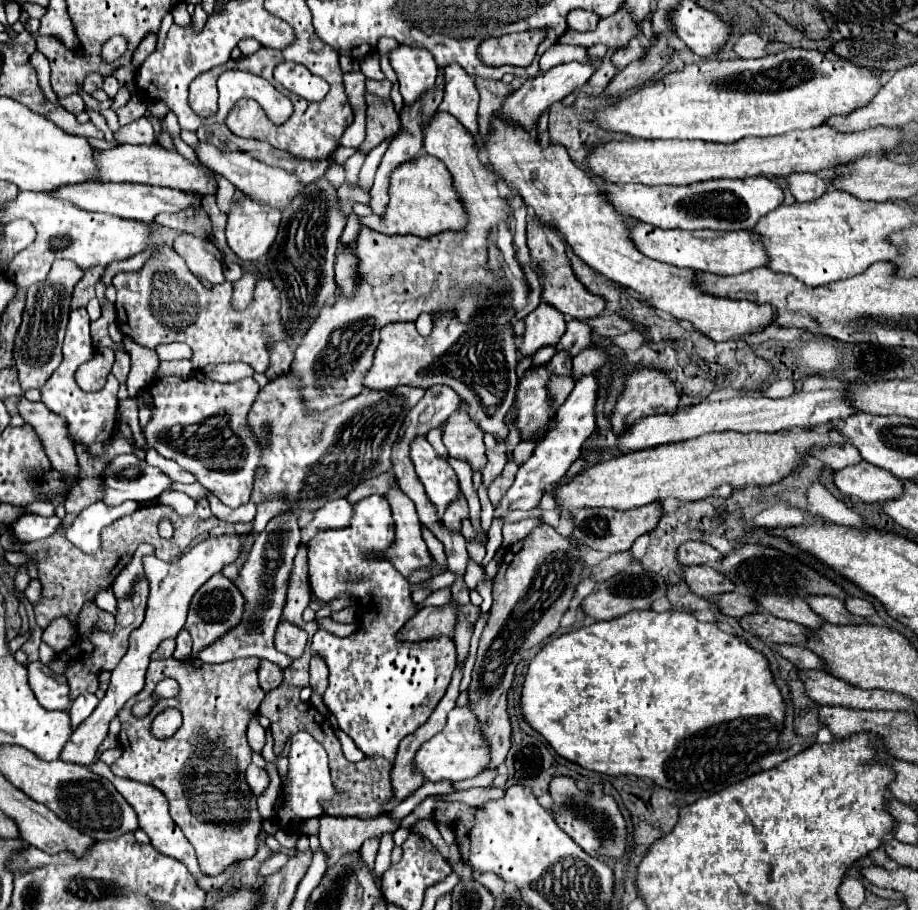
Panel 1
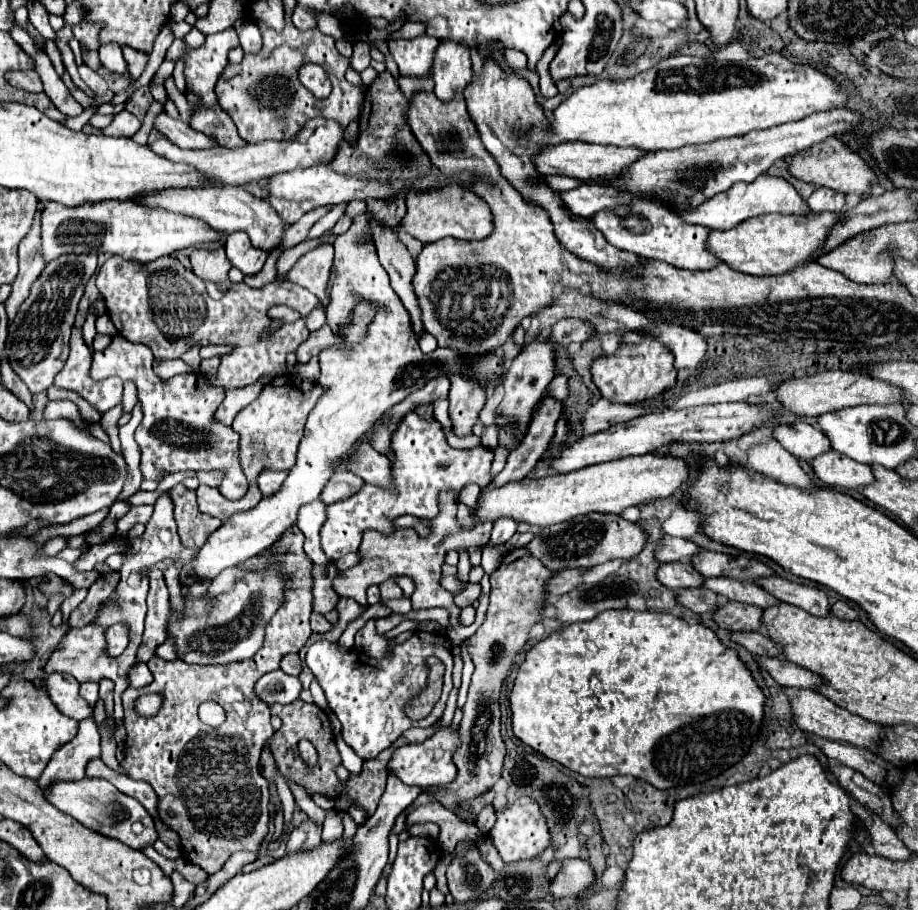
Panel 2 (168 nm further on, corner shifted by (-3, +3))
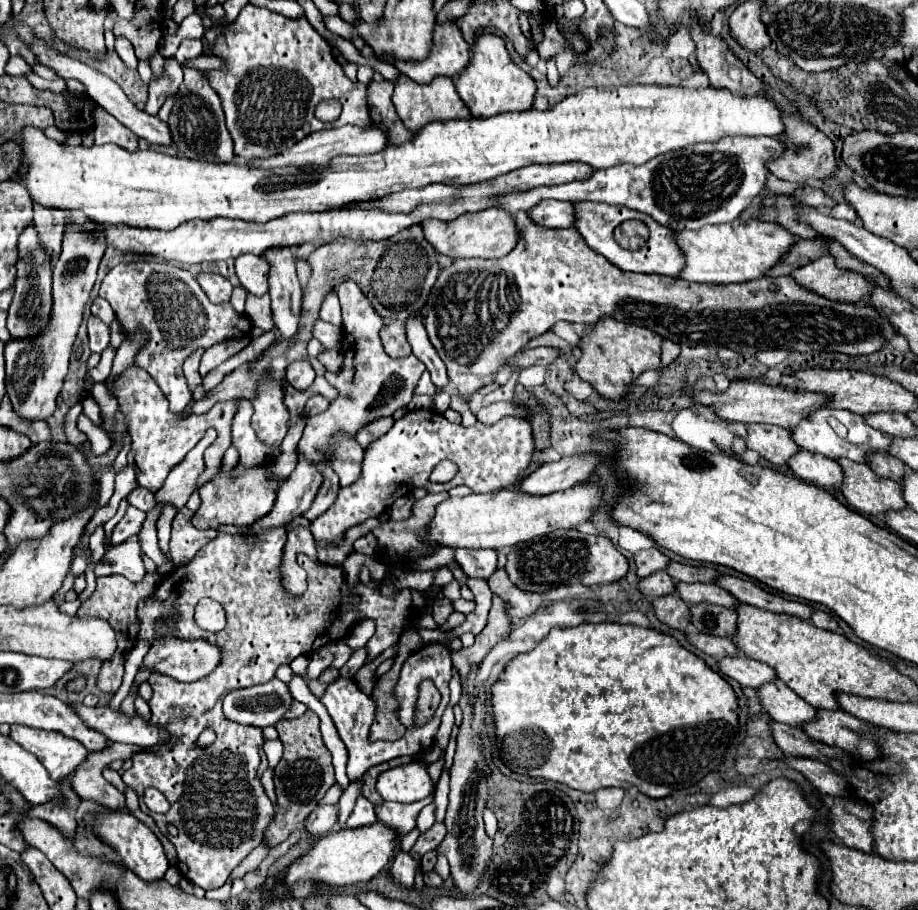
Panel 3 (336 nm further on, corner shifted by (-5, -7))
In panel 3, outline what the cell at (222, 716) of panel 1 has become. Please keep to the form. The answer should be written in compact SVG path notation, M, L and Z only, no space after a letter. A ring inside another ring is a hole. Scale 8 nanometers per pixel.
M284 527L254 537L218 533L190 563L174 567L150 597L140 599L136 611L140 625L138 639L150 645L158 639L156 625L176 619L176 623L168 627L172 635L202 637L222 649L220 663L204 679L194 683L180 683L166 675L152 675L148 679L154 691L150 699L150 721L166 727L170 741L152 747L150 753L134 755L132 769L122 775L124 783L138 793L144 813L150 813L142 801L146 787L156 787L168 799L170 811L164 815L152 813L152 819L164 833L168 825L178 829L178 837L166 835L176 847L178 869L202 889L218 889L226 883L232 869L262 843L264 829L274 815L274 805L260 785L262 729L228 721L222 713L224 695L232 689L270 681L282 663L292 663L298 655L308 655L328 641L344 639L346 633L364 619L376 621L376 633L366 643L366 663L370 663L394 647L404 629L404 621L418 615L408 589L394 597L384 597L380 583L374 579L356 585L360 601L352 603L354 587L348 585L344 569L340 565L324 565L308 555L298 555L298 563L308 571L308 591L300 597L286 595L278 571L284 545ZM204 597L220 601L226 611L228 623L220 633L202 631L194 621L194 607ZM204 729L212 729L216 741L208 749L198 749L196 737Z

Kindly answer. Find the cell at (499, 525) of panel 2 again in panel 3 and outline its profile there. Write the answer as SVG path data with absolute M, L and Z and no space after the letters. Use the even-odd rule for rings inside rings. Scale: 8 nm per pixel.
M456 549L454 559L458 567L468 577L488 579L496 571L496 551L494 549Z

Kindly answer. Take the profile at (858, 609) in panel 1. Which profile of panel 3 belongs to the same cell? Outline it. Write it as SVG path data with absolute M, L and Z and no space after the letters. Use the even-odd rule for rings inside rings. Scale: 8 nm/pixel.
M814 611L814 613L812 613L812 617L810 617L810 621L812 621L816 627L820 627L820 629L840 631L840 629L838 629L836 619L834 619L830 613L826 613L826 611Z

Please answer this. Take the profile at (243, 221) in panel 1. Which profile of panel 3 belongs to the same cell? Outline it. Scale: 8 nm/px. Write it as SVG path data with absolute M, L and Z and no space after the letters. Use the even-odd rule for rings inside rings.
M240 255L236 259L236 275L242 287L252 295L264 295L268 291L270 263L256 255Z

